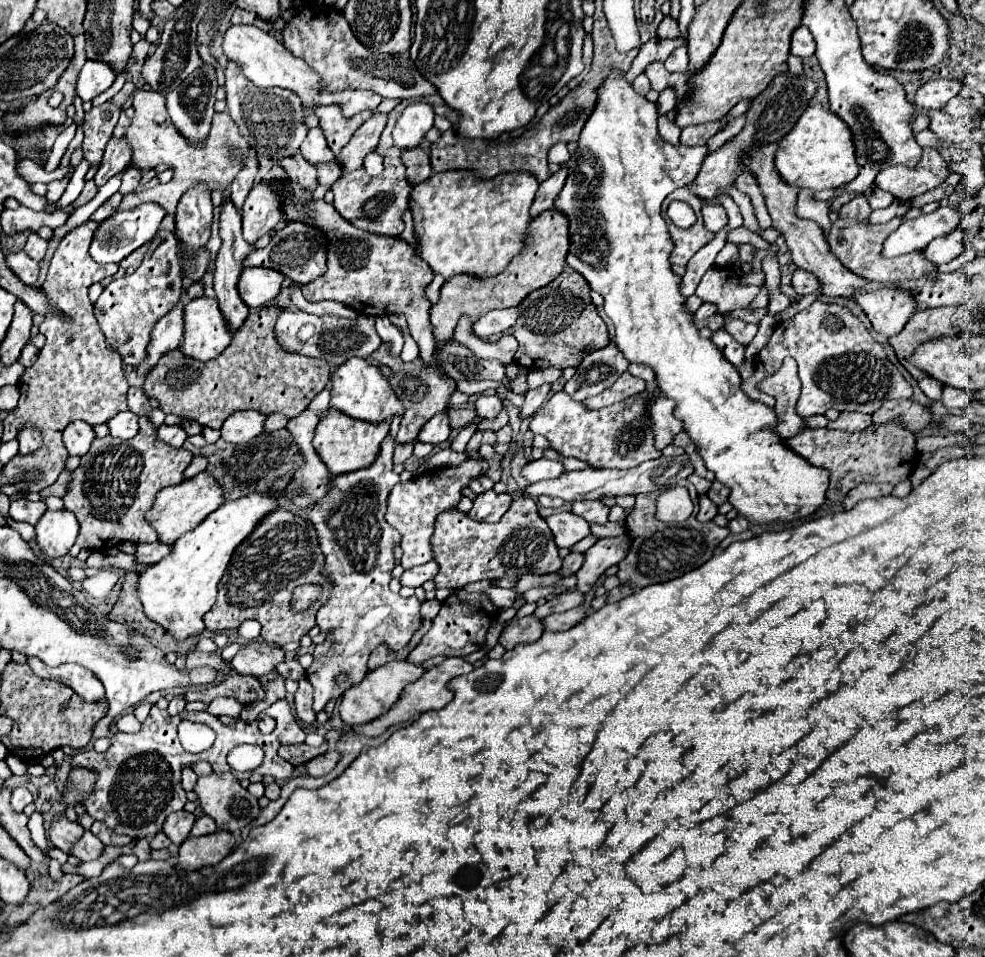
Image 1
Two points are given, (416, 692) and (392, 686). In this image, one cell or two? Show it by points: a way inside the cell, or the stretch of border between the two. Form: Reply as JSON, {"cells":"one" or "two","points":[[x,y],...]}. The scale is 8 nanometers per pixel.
{"cells":"two","points":[[373,721],[377,717],[383,716],[383,713],[386,713],[399,700],[403,689],[417,681],[417,679],[420,679],[424,672]]}

